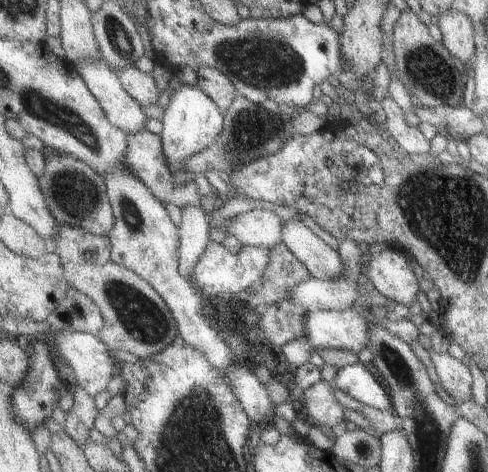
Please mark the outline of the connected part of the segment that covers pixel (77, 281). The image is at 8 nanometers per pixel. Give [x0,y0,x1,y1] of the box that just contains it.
[64,260,178,359]

